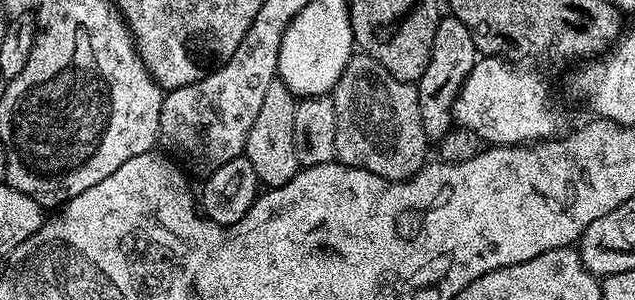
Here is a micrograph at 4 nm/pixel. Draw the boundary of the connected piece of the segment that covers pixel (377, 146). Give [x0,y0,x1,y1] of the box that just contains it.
[331,52,430,182]

